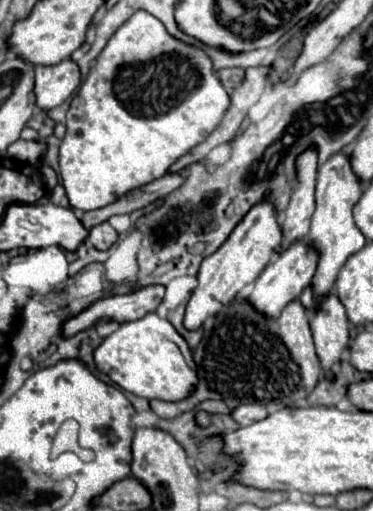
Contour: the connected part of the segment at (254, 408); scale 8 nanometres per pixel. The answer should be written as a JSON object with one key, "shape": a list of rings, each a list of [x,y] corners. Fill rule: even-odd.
{"shape":[[[244,404],[244,406],[238,406],[234,412],[232,412],[232,418],[242,424],[242,426],[248,426],[248,424],[254,424],[256,420],[260,418],[268,418],[270,412],[264,408],[264,406],[258,406],[258,404]]]}

